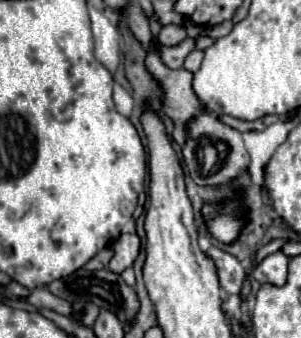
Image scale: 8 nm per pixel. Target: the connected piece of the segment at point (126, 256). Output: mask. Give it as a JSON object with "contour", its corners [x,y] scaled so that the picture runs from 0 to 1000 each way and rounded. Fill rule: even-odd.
{"contour":[[[402,692],[375,716],[382,757],[362,775],[362,799],[402,811],[415,793],[442,787],[449,763],[462,757],[462,734],[468,734],[468,710],[462,710],[455,692]]]}

